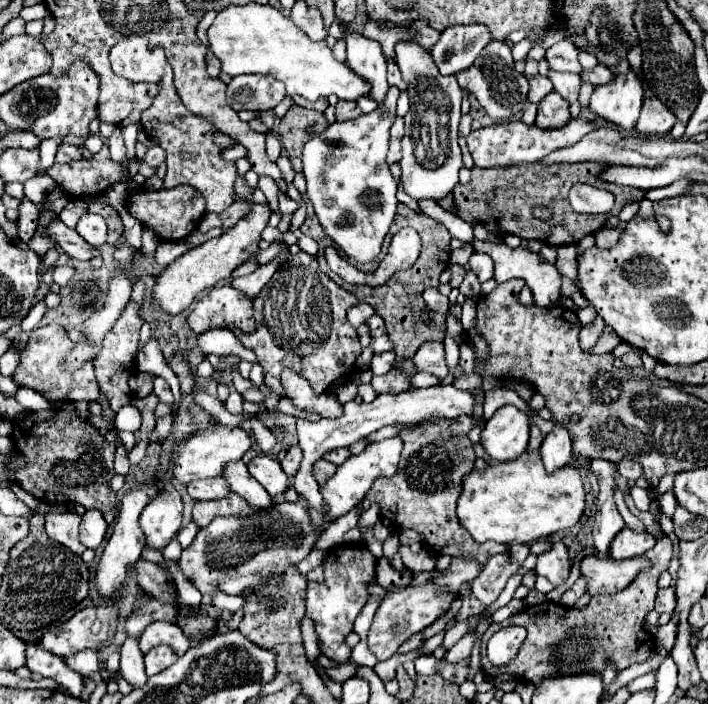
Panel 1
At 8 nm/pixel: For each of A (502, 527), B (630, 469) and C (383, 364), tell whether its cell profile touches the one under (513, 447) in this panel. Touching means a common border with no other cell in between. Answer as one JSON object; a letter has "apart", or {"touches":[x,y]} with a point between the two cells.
{"A":{"touches":[509,461]},"B":"apart","C":"apart"}

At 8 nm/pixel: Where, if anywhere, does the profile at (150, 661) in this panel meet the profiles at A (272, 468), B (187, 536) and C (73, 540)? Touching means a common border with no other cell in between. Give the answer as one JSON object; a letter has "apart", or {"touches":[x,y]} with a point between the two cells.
{"A":"apart","B":"apart","C":"apart"}

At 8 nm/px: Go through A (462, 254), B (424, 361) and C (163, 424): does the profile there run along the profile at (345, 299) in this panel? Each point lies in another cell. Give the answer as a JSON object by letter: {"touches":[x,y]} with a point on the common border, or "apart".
{"A":"apart","B":"apart","C":"apart"}

